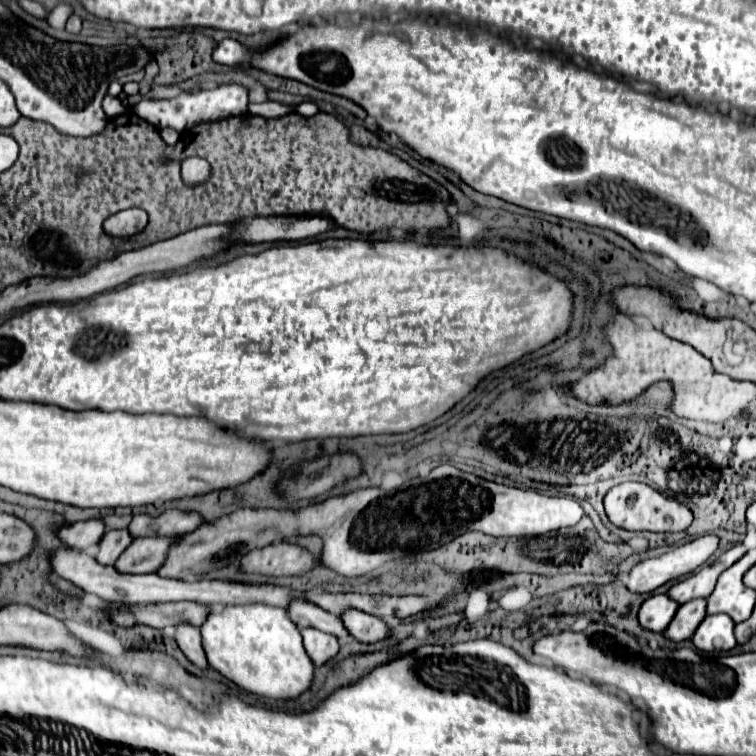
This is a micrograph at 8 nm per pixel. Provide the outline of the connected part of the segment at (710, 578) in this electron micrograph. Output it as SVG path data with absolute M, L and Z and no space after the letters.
M744 544L732 546L732 548L726 550L724 554L720 554L720 558L718 558L716 562L712 562L712 564L708 564L708 566L702 566L702 568L698 568L696 572L692 572L690 576L686 576L686 578L682 578L680 582L676 582L676 584L668 590L668 594L670 594L676 602L680 602L680 604L684 604L684 602L688 602L688 600L692 600L692 598L708 598L708 596L712 594L714 586L716 586L718 576L720 576L726 568L730 568L736 560L740 560L740 558L744 556L744 552L746 552L746 546L744 546Z

